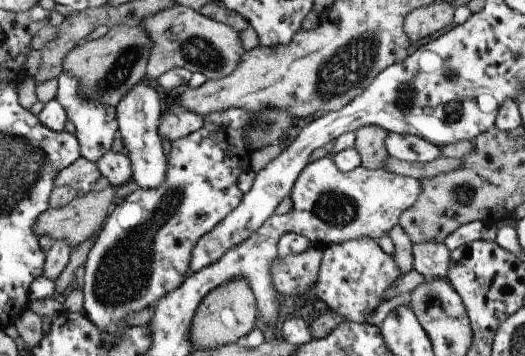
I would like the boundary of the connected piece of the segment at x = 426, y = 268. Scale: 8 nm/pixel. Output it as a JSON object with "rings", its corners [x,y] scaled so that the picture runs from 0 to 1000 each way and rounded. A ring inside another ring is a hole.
{"rings":[[[829,677],[789,685],[787,758],[815,784],[851,784],[859,708],[850,688]]]}

